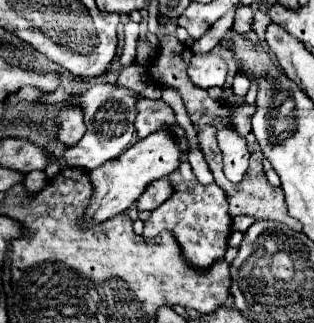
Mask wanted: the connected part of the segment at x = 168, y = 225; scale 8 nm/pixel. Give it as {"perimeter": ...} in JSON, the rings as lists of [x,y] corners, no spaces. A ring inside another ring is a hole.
{"perimeter":[[[187,156],[181,158],[179,170],[175,170],[169,176],[169,182],[173,184],[175,194],[163,206],[151,212],[151,218],[145,222],[143,236],[153,238],[161,230],[171,230],[177,242],[181,244],[185,258],[197,268],[207,268],[215,260],[223,258],[227,252],[227,240],[231,236],[231,216],[229,216],[227,194],[217,184],[211,184],[211,186],[199,184],[191,170],[191,164],[187,162]]]}

